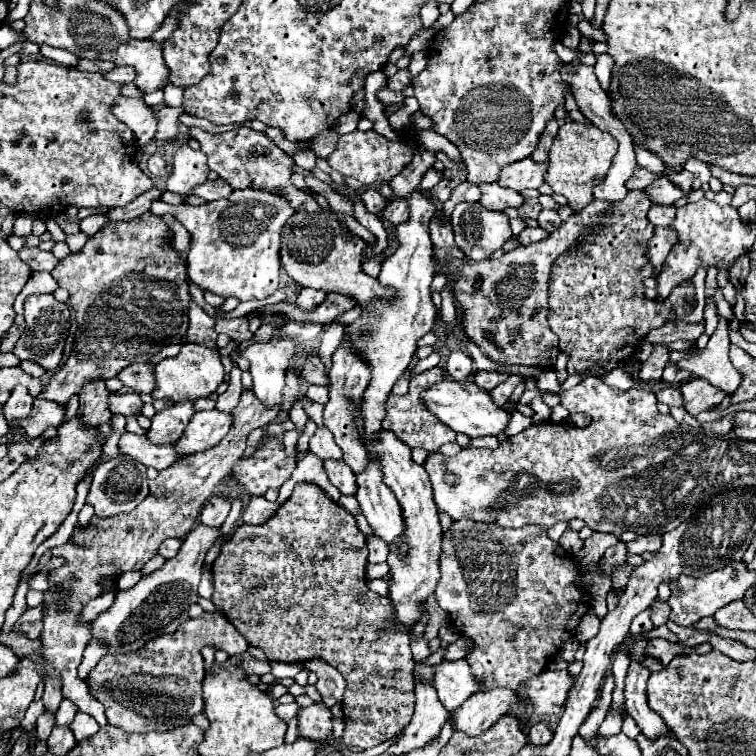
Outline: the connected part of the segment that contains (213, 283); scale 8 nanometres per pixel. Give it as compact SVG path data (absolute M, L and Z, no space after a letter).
M238 189L228 199L210 201L200 207L154 201L150 211L154 215L174 215L192 233L188 277L202 291L252 301L270 297L280 285L280 231L294 213L284 197L268 191Z

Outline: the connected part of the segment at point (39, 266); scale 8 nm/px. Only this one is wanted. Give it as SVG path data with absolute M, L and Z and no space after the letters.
M22 247L18 251L18 255L20 255L22 261L26 261L30 265L30 269L33 272L51 272L56 267L56 263L58 263L58 259L50 251L40 251L38 247Z

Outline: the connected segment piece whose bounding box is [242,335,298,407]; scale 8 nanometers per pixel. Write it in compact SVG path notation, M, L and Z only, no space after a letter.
M274 337L268 343L250 343L242 355L250 361L250 375L254 379L254 395L266 405L274 407L282 403L284 373L290 359L296 353L296 341L292 337Z

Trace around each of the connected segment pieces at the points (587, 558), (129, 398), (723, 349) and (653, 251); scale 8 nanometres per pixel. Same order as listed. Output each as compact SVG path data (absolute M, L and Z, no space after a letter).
M594 533L592 537L588 537L584 541L584 547L578 551L576 559L578 559L578 565L580 569L586 571L586 567L592 563L592 561L600 561L600 557L604 555L604 551L612 545L618 543L618 537L616 535L608 535L608 533Z
M112 393L112 397L108 397L108 407L110 407L112 415L130 417L136 413L136 409L142 407L142 401L140 401L140 395L136 395L136 393L132 393L132 395Z
M718 317L718 327L714 335L710 337L706 349L694 349L694 357L682 359L678 365L682 369L688 369L694 377L706 379L710 385L716 385L718 389L724 389L724 393L732 395L742 381L742 375L732 367L728 359L728 321L724 317Z
M656 227L654 237L652 237L652 241L648 243L648 251L646 251L650 263L654 265L654 277L660 275L660 269L662 269L662 265L664 265L668 253L670 253L670 249L674 247L676 241L678 241L676 231L672 231L670 227Z

